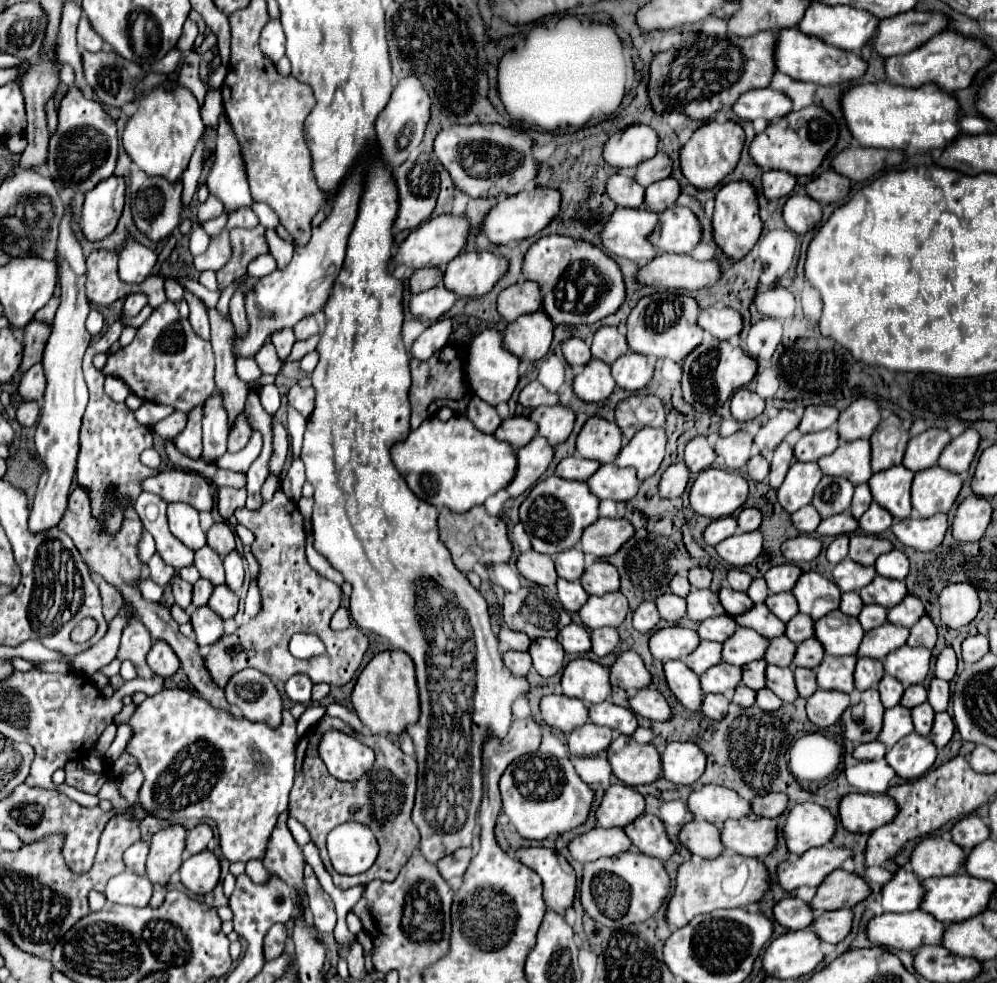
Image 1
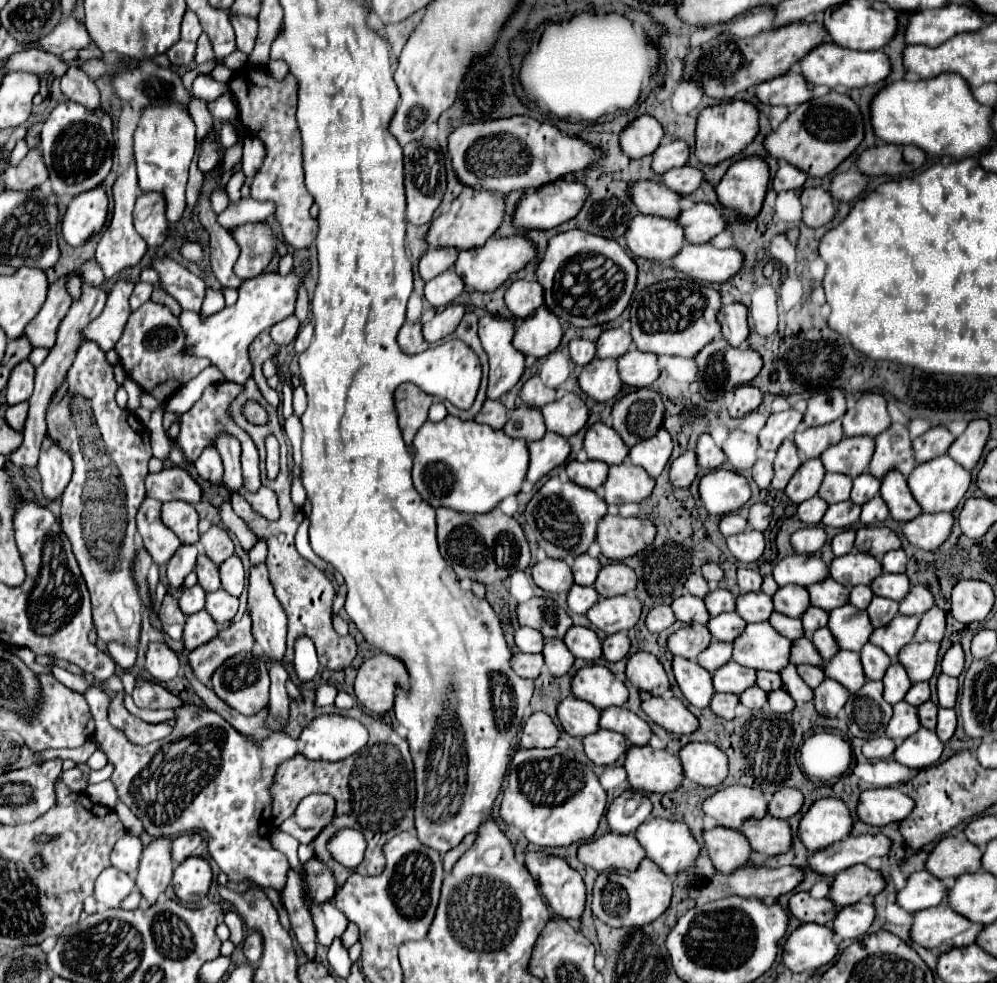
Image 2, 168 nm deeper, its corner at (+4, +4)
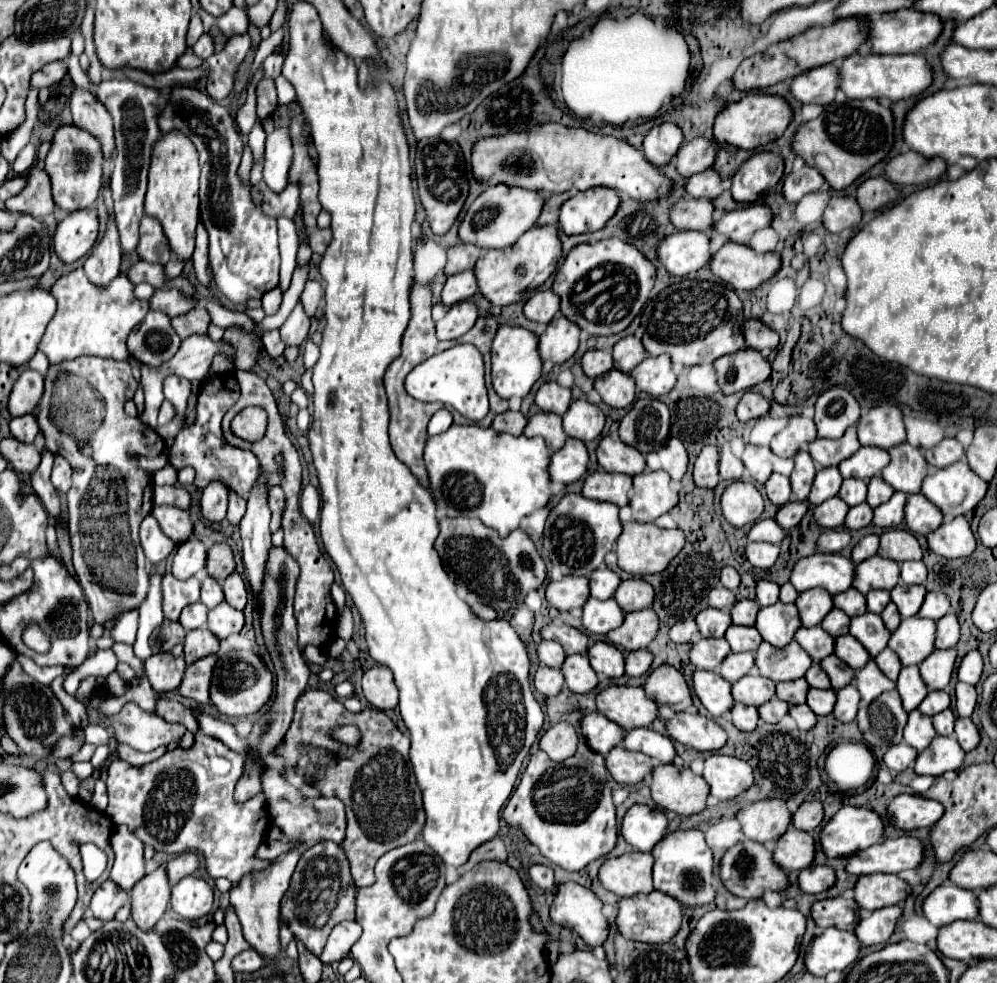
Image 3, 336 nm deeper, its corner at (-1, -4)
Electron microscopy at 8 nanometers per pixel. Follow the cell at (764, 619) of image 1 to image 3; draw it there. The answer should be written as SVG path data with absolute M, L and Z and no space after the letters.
M800 627L794 633L794 639L800 643L802 649L808 651L808 655L812 657L812 661L820 661L822 657L834 653L834 637L830 637L826 631L822 631L822 627Z

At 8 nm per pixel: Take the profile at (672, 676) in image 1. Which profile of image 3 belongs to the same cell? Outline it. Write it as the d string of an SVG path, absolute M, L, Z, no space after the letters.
M696 669L692 675L692 685L694 685L696 697L700 699L700 703L706 707L706 711L712 717L722 717L734 705L732 695L730 695L732 683L722 679L714 671Z

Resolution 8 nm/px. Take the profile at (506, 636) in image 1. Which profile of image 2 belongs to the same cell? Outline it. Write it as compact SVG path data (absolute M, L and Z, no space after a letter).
M519 627L515 631L515 643L523 653L541 653L545 645L545 637L541 631L529 629L529 627Z

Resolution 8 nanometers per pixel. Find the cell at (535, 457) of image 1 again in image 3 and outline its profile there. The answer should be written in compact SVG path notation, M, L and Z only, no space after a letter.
M568 439L562 449L550 455L548 475L552 483L574 483L588 471L588 451L582 441Z

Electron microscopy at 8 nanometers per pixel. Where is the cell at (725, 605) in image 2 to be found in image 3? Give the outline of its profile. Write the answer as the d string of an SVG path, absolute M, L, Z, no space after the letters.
M750 599L736 601L734 607L730 609L732 623L734 623L734 625L754 625L758 609L760 609L760 607L758 607L756 601L750 601Z

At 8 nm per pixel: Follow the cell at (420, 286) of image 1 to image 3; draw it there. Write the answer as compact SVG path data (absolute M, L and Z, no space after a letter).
M458 243L458 245L450 247L448 249L448 263L444 267L444 275L450 277L450 275L462 273L466 269L472 269L474 263L478 261L478 255L482 255L482 249L476 245Z

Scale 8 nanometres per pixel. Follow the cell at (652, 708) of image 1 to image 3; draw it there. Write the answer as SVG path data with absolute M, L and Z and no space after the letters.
M694 711L676 713L666 721L668 735L696 751L716 751L726 743L726 733L708 717Z

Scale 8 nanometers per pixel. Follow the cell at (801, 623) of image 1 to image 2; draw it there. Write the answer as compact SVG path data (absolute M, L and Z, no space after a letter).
M809 607L809 609L803 613L801 621L805 623L805 633L811 635L813 631L817 631L817 629L821 629L821 627L827 627L827 623L829 623L829 613L823 611L821 607Z

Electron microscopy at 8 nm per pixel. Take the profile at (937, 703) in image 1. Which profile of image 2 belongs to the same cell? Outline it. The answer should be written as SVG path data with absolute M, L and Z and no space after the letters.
M939 675L937 681L937 695L941 707L955 707L957 695L959 695L959 681L949 675Z

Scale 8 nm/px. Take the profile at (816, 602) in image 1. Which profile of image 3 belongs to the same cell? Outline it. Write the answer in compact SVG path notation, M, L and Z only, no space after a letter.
M848 589L842 591L838 595L834 595L834 607L840 611L846 611L846 615L854 617L854 615L862 615L866 613L866 599L862 593L858 593L856 589Z

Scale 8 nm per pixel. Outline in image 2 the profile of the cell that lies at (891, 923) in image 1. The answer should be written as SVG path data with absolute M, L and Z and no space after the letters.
M941 905L915 913L911 937L935 953L947 953L957 947L973 945L981 931L981 923L973 923L949 909L949 905Z

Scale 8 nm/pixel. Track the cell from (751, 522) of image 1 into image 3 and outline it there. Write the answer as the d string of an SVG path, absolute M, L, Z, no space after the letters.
M790 501L786 505L782 505L778 509L778 513L774 515L774 521L782 527L782 529L792 529L800 523L802 515L806 513L808 509L808 503L806 501Z

